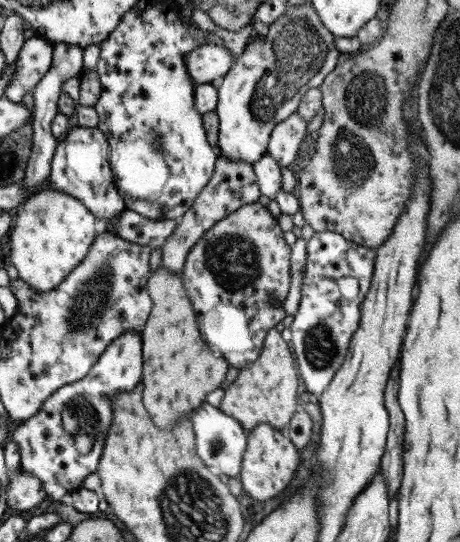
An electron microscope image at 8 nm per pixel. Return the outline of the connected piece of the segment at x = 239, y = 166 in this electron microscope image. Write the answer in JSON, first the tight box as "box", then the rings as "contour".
{"box":[162,145,262,272],"contour":[[[217,145],[214,146],[214,152],[217,154],[217,161],[211,179],[199,192],[192,207],[182,215],[181,221],[179,219],[177,227],[163,245],[162,265],[168,269],[168,272],[181,272],[189,250],[207,230],[242,205],[257,202],[262,194],[251,164],[222,156]]]}

